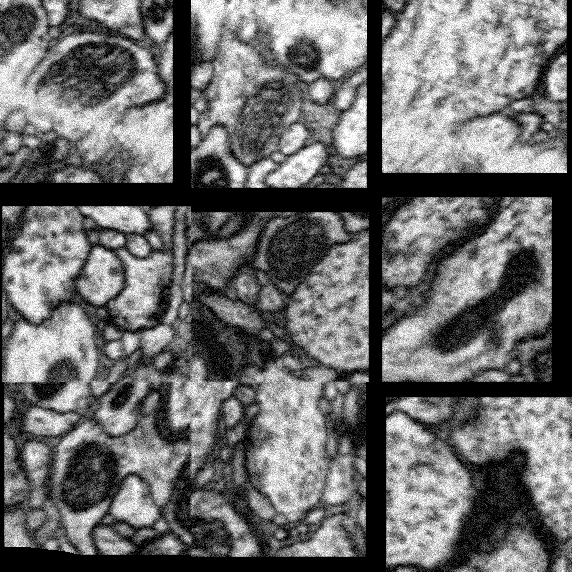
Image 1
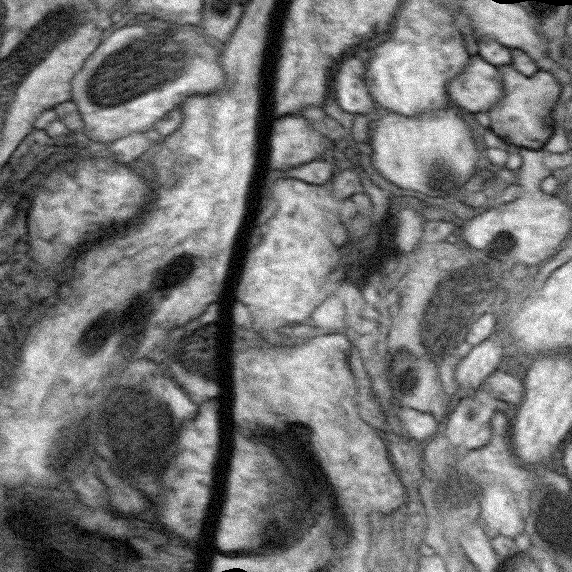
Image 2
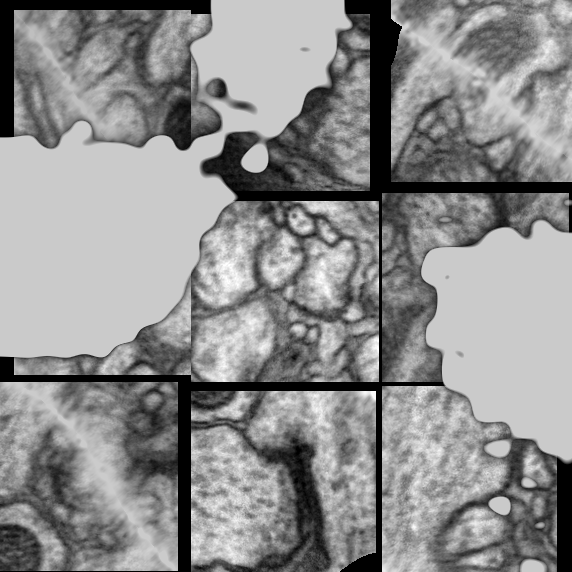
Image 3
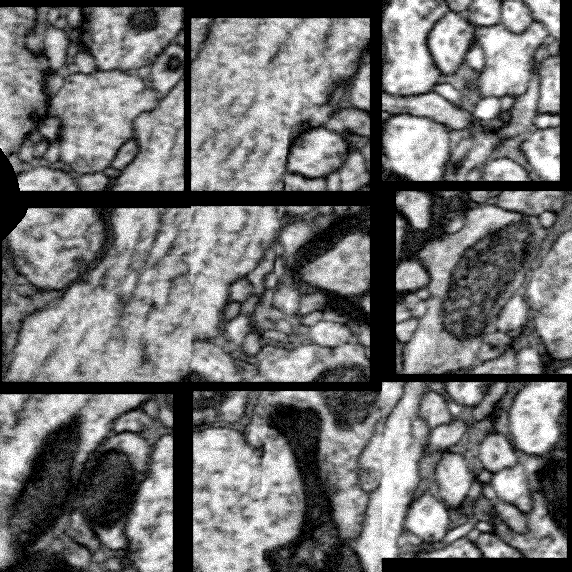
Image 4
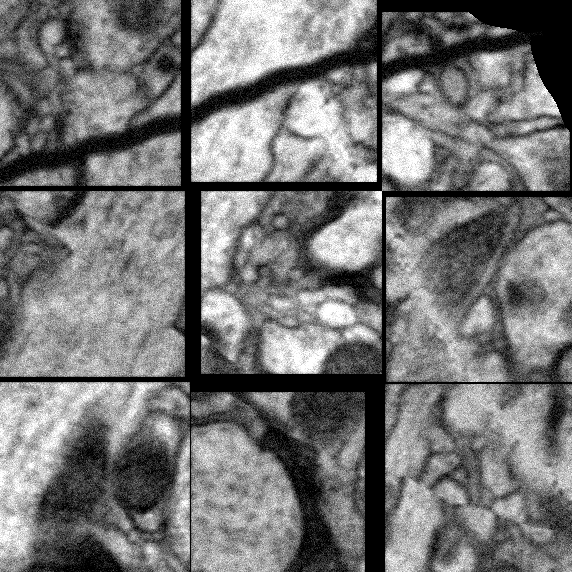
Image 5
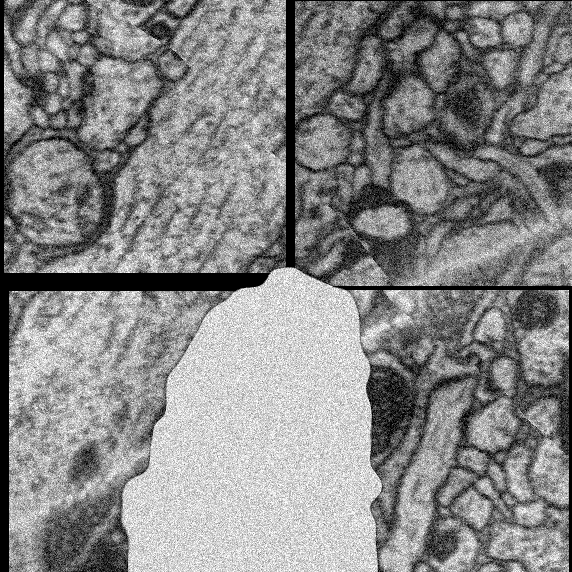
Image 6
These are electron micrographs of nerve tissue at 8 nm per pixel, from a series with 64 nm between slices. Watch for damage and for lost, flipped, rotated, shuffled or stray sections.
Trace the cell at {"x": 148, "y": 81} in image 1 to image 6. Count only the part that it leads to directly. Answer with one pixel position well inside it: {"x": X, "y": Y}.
{"x": 116, "y": 94}

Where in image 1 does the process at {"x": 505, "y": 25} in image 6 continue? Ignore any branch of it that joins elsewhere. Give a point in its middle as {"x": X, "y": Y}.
{"x": 136, "y": 244}

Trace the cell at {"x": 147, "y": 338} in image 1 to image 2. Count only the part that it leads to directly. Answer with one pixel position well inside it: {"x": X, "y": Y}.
{"x": 554, "y": 161}

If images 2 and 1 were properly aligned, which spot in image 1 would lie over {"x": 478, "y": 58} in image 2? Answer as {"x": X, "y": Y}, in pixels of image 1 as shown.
{"x": 97, "y": 245}

